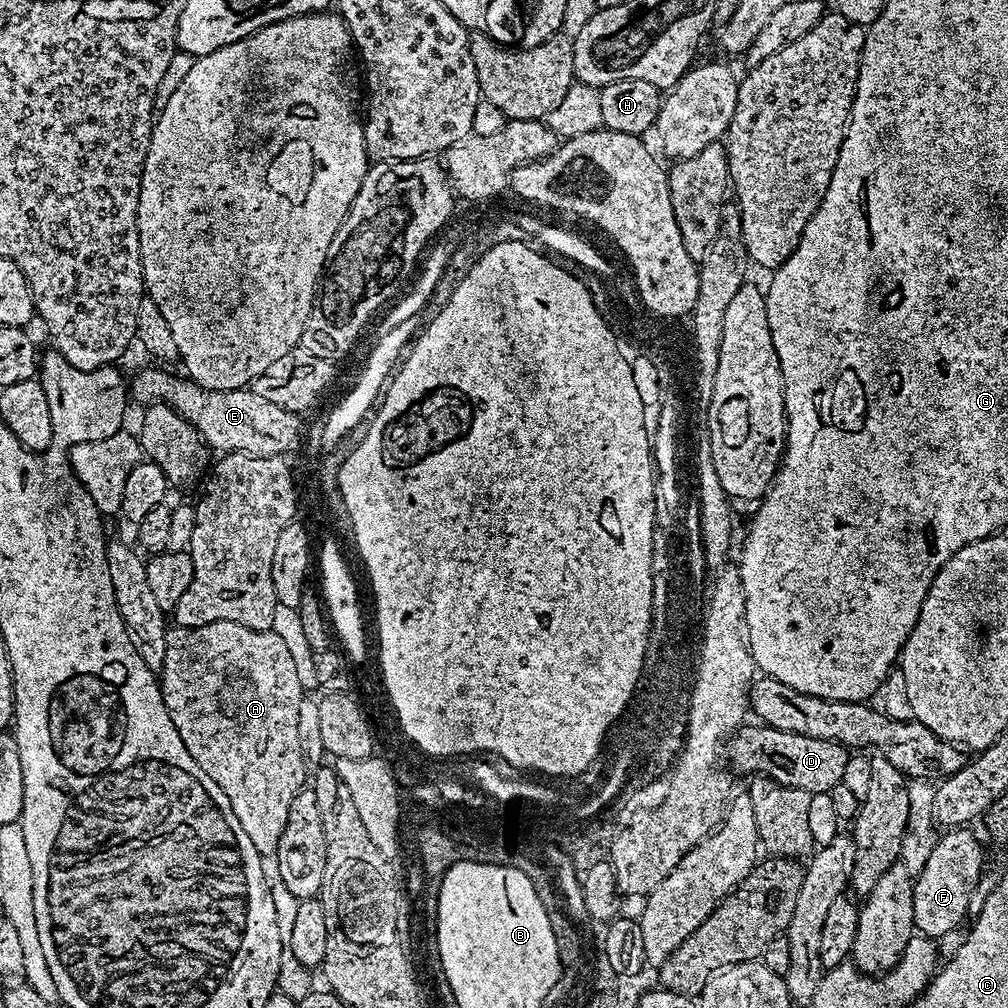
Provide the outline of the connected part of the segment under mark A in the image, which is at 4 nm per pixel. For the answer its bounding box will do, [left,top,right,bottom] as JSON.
[158,622,306,858]

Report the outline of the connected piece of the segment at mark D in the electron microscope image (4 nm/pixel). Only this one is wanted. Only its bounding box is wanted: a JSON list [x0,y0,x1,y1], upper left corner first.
[726,726,850,792]

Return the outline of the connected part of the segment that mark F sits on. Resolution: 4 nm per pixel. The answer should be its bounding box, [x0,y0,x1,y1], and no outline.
[914,826,986,938]

